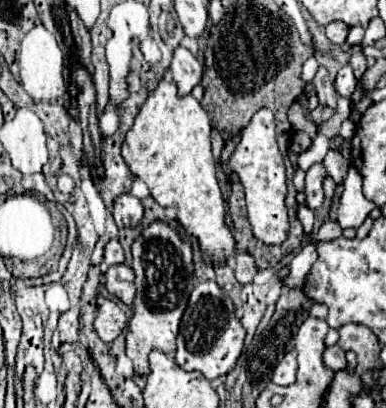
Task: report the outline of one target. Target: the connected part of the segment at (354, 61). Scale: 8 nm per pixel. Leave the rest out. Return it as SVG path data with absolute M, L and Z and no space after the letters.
M354 46L350 50L350 66L354 68L354 76L360 82L364 72L366 72L366 58L362 56L362 46Z

